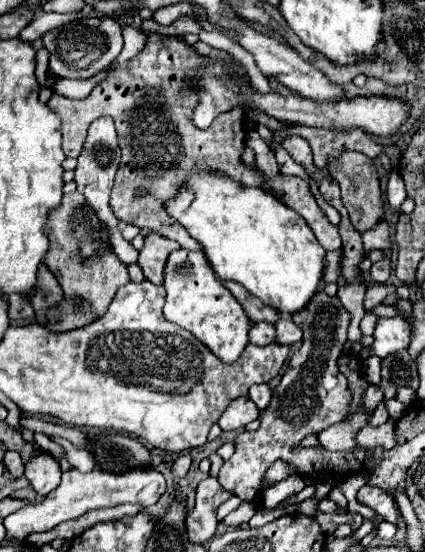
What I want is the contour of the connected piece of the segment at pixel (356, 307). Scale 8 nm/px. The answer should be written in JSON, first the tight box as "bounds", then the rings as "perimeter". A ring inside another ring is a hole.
{"bounds":[338,280,366,342],"perimeter":[[[356,280],[356,282],[350,282],[346,286],[340,286],[338,288],[338,298],[342,302],[342,306],[350,312],[352,320],[350,320],[350,328],[348,328],[348,340],[356,342],[362,338],[360,334],[360,320],[364,318],[366,310],[364,310],[364,292],[366,292],[366,284],[362,280]]]}

